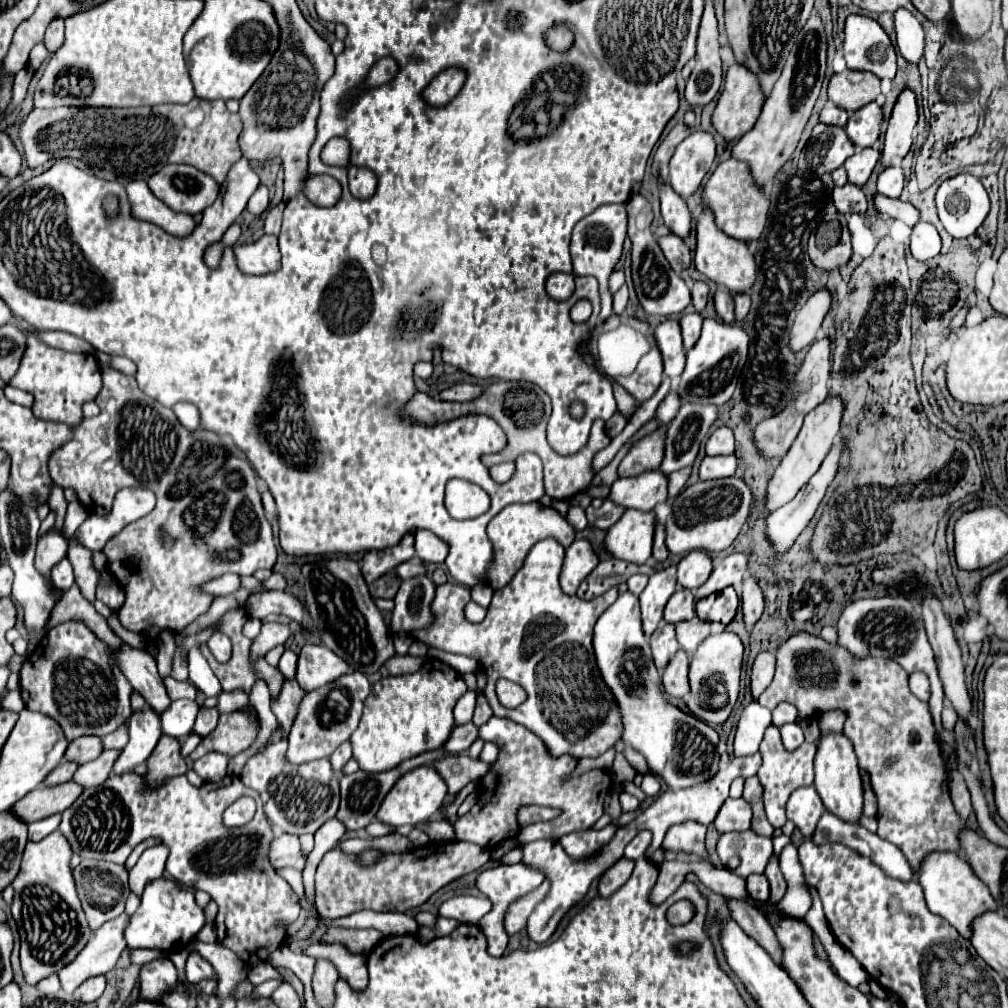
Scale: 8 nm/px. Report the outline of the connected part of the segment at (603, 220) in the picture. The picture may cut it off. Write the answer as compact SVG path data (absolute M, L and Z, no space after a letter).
M604 204L596 208L592 214L582 218L572 232L570 256L574 264L574 276L594 276L600 282L602 296L602 312L600 322L606 322L612 316L612 294L608 292L608 276L612 274L626 238L626 208L624 204Z

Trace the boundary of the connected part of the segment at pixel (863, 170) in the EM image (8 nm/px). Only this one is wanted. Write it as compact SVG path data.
M864 148L864 150L858 150L854 156L850 156L844 162L848 182L854 182L856 186L864 186L874 170L878 158L880 158L880 152L874 148Z

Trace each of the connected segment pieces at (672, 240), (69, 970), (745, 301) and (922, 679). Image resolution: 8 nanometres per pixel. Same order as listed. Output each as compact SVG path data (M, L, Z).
M662 236L658 238L658 246L662 248L666 260L670 262L670 266L680 274L684 268L690 266L690 248L686 246L684 240L678 240L678 236Z
M120 914L114 920L108 920L94 932L90 942L84 946L84 952L80 952L68 966L64 966L58 972L62 990L72 994L84 980L96 976L96 974L108 974L122 950L126 948L124 940L124 928L128 924L128 916Z
M748 294L736 296L734 304L736 304L736 322L742 322L746 318L746 314L748 314L748 308L750 308L750 296Z
M922 672L910 674L910 692L912 692L918 700L928 702L928 698L930 698L930 686L928 686L928 678L926 678Z

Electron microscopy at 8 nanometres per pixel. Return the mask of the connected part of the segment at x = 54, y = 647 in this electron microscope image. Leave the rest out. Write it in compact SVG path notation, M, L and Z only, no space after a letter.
M66 620L48 630L36 652L20 670L20 692L30 710L54 718L68 740L94 734L106 736L132 716L132 686L118 668L112 648L82 620Z

